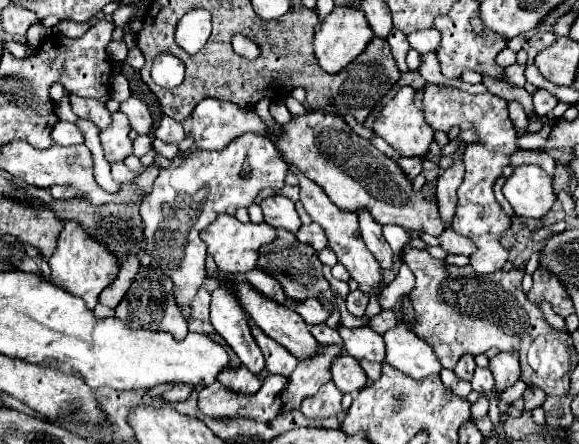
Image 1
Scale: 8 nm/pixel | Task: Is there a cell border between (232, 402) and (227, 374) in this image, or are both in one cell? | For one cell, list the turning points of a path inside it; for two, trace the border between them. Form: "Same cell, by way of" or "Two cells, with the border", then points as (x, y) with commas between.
Two cells, with the border (217, 380), (236, 393), (253, 395), (262, 386), (262, 379)

